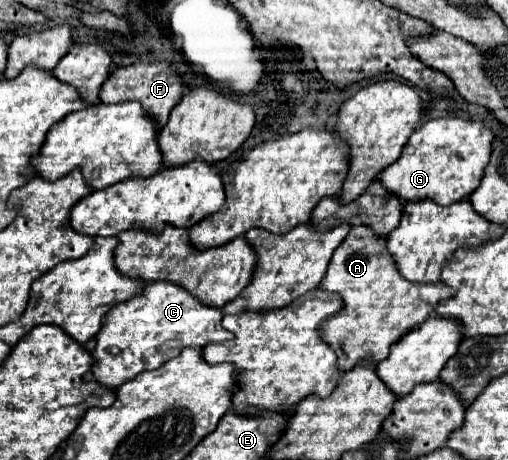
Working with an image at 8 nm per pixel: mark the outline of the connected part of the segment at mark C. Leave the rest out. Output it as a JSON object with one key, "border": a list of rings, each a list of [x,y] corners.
{"border":[[[148,282],[146,288],[142,290],[142,294],[118,304],[116,308],[112,308],[106,314],[100,332],[96,334],[96,348],[92,352],[94,366],[86,374],[86,380],[96,380],[98,384],[114,390],[120,384],[134,378],[136,374],[162,366],[170,358],[178,356],[178,352],[182,352],[184,348],[204,348],[208,344],[220,344],[220,342],[234,340],[234,334],[224,330],[220,320],[222,320],[220,308],[210,308],[210,306],[200,304],[184,288],[180,288],[172,282]]]}

